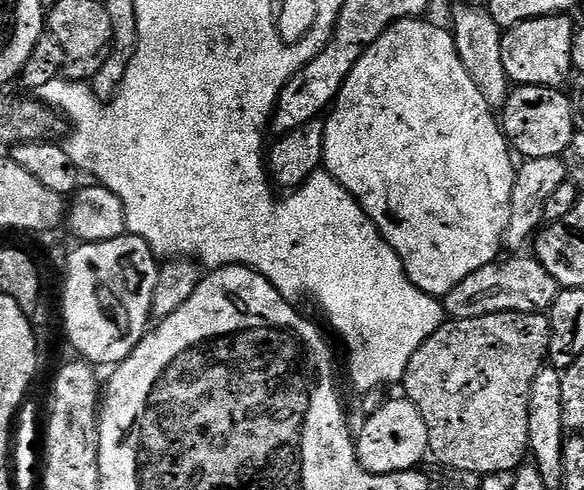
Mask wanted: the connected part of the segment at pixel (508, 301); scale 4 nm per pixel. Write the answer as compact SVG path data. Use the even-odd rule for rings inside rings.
M523 254L512 255L515 256L512 260L504 259L502 262L487 264L481 270L469 274L469 278L457 282L457 286L453 286L453 290L449 290L449 294L442 297L444 313L453 320L481 318L502 312L550 313L561 290L560 284L555 281L553 274L549 274L549 270L545 270L545 266L541 266L541 262L534 255L519 255Z

